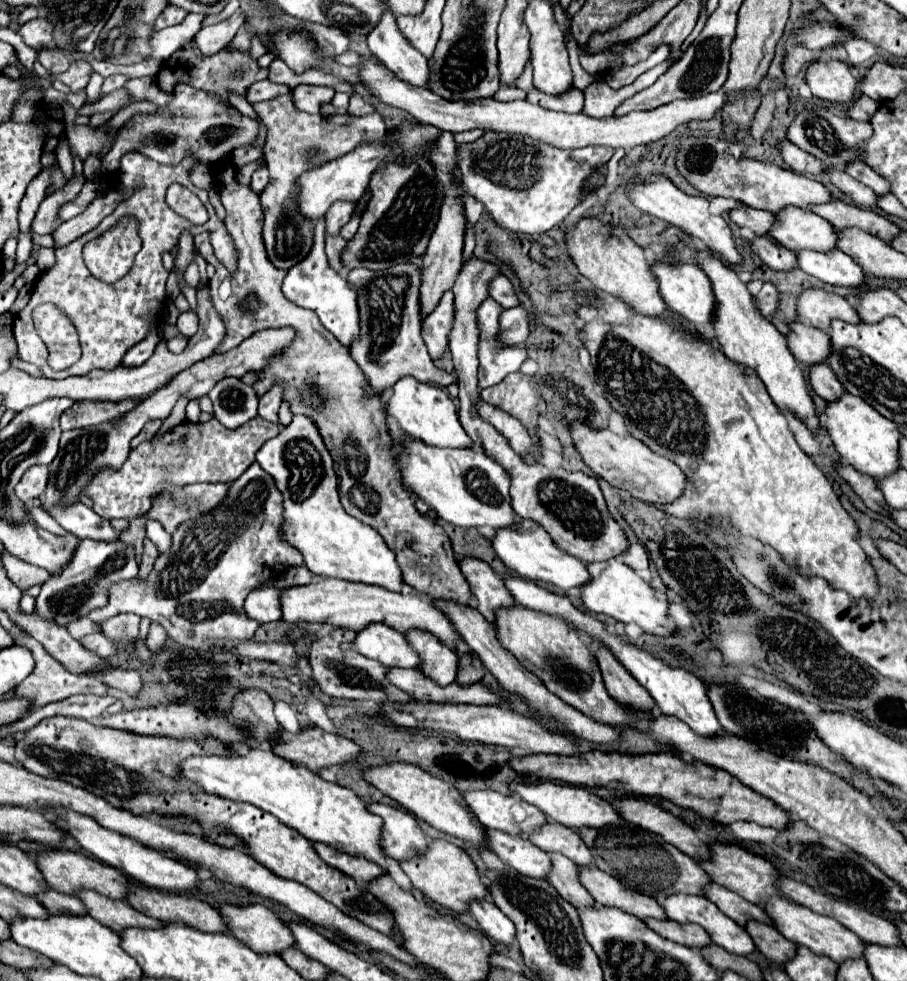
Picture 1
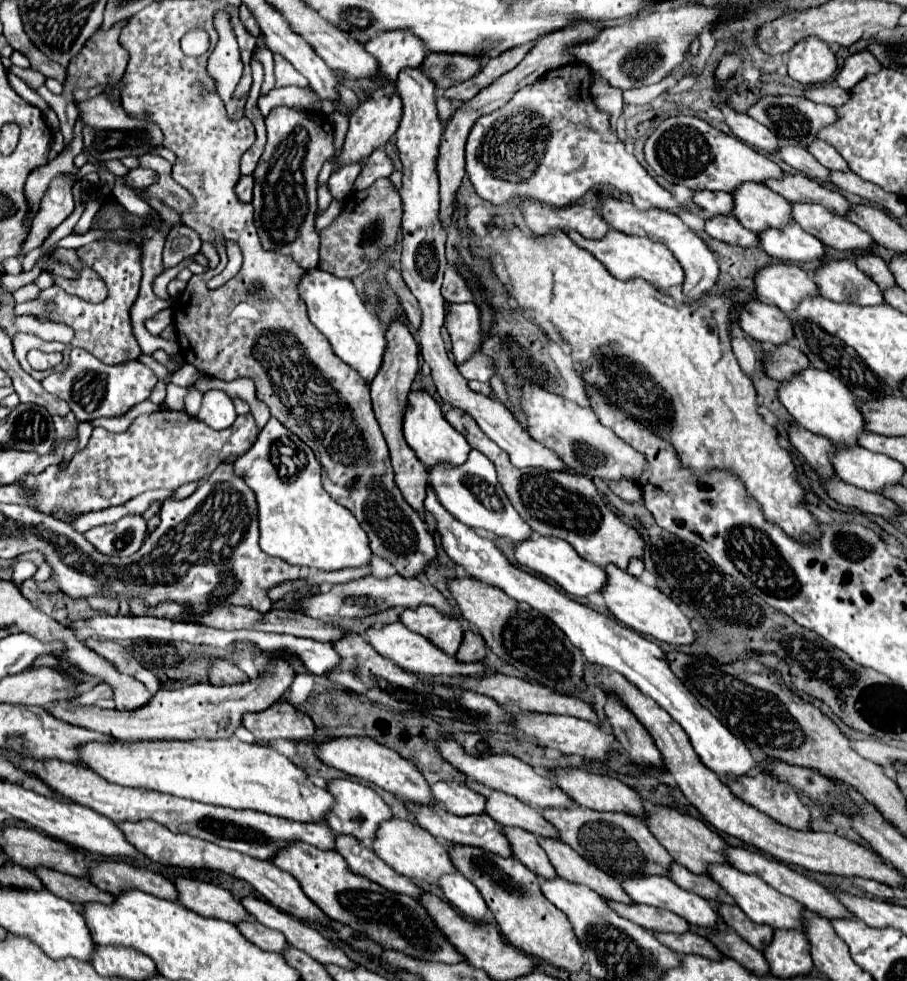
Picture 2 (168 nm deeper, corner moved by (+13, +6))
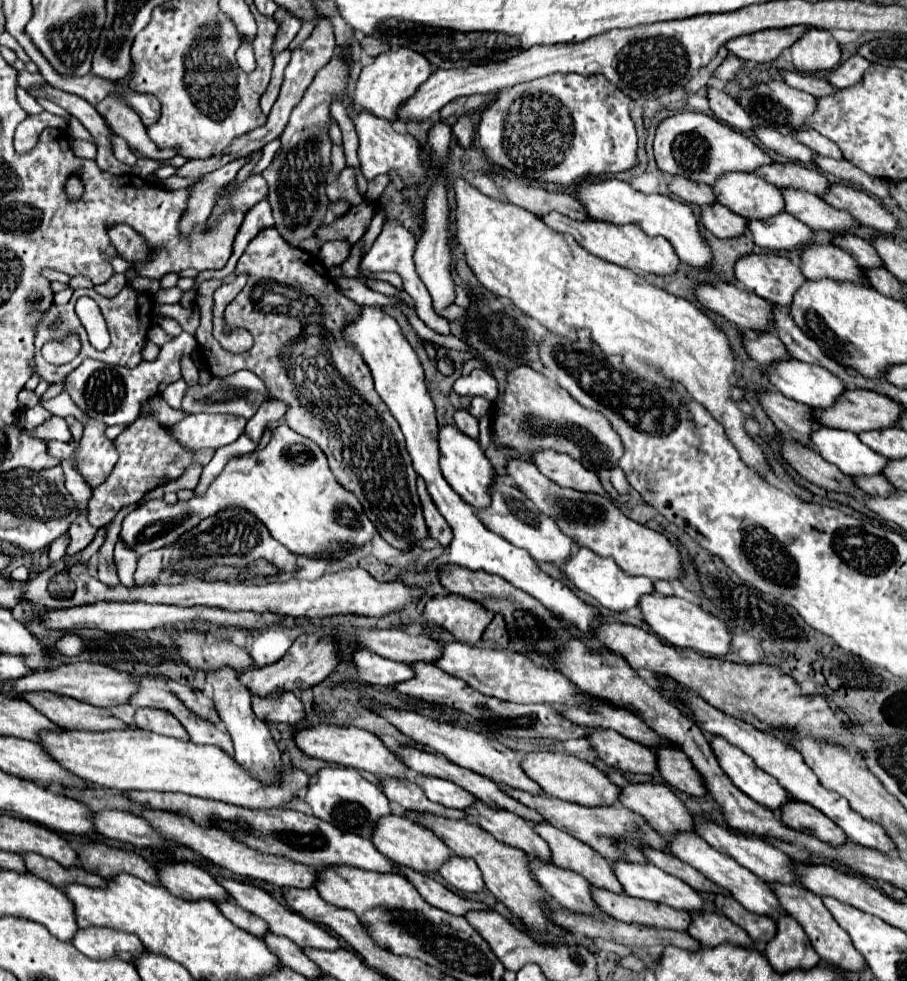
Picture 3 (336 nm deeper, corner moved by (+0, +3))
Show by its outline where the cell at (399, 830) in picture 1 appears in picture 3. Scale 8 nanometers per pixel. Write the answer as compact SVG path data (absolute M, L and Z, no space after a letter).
M324 767L316 773L316 781L308 785L306 803L312 807L314 815L322 821L336 825L342 831L370 837L376 821L390 813L390 801L384 793L366 781L356 769L350 767Z

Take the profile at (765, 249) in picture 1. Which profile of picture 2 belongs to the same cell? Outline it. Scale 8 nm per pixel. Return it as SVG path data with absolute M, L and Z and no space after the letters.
M713 216L705 222L705 230L711 238L723 240L733 246L751 248L759 244L759 236L747 230L735 216Z

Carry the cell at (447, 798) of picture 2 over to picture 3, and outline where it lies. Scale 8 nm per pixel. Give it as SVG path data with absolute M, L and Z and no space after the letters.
M418 775L416 783L420 785L420 789L424 791L424 795L434 801L440 803L444 807L454 807L454 809L466 809L468 805L472 805L476 801L476 797L472 797L472 793L468 793L466 789L458 787L452 781L444 781L440 777L430 777L430 775Z

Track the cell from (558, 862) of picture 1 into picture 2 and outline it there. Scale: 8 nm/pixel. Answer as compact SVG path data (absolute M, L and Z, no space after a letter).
M503 826L503 830L507 830L507 836L511 838L511 848L517 860L521 860L539 878L557 878L557 872L551 866L545 850L537 842L537 836L533 836L531 832L519 830L519 828Z

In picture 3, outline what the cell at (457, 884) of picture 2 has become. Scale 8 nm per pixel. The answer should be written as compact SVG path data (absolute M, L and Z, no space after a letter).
M452 855L446 863L442 863L438 873L446 879L448 885L452 885L452 887L456 887L460 891L480 893L484 889L484 881L482 881L480 869L474 863L474 859L470 859L470 857Z

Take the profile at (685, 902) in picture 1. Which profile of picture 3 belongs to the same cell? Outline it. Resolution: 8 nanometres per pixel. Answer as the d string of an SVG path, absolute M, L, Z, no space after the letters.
M616 861L614 873L626 895L648 899L654 903L664 903L674 909L684 909L690 913L702 911L702 897L690 889L684 881L674 875L664 873L652 863L628 863Z

